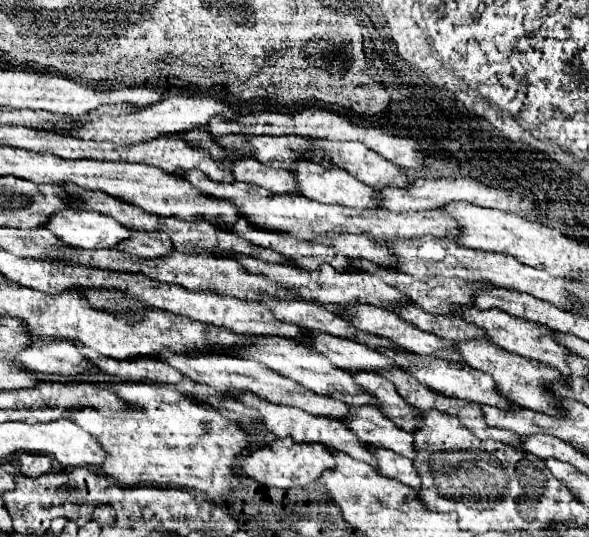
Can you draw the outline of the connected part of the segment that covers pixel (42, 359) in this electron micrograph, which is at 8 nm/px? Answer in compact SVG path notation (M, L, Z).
M33 340L29 348L17 354L17 360L31 372L77 376L77 380L89 382L99 382L103 378L109 380L109 376L103 374L95 364L81 358L71 340Z

